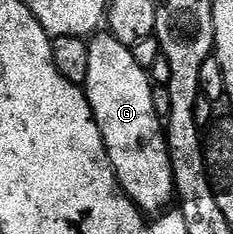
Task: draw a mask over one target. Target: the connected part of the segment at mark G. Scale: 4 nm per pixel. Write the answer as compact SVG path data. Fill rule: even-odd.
M110 34L98 36L96 35L89 43L89 74L85 91L97 126L103 135L107 156L111 160L111 168L116 178L119 179L119 187L140 212L162 213L170 205L167 203L170 200L172 203L175 196L175 180L171 176L171 159L161 151L161 145L165 140L165 128L157 110L153 110L153 94L151 93L153 85L148 69L137 66L137 58L133 58L130 47L123 45L115 36Z

